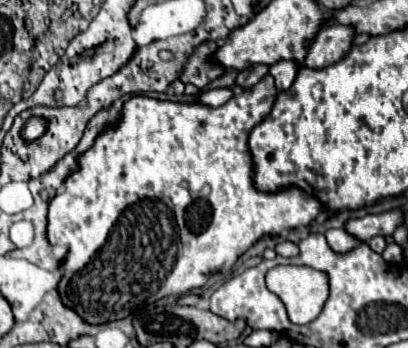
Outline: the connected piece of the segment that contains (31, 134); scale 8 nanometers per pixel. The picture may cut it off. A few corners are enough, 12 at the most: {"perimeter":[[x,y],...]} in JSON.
{"perimeter":[[31,118],[23,138],[37,140],[45,132],[45,122]]}

